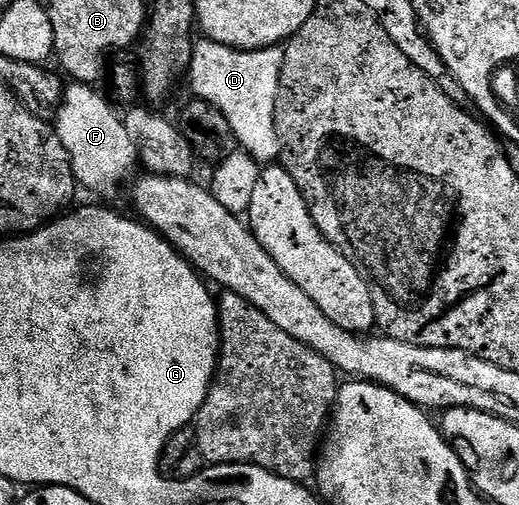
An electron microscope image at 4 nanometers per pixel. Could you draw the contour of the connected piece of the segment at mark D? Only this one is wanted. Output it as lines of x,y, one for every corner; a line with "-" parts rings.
206,37
200,40
195,43
189,68
191,87
195,90
192,91
194,98
209,101
209,105
225,113
225,121
229,121
229,129
233,129
236,144
260,165
274,164
279,159
275,106
283,64
283,47
237,51

